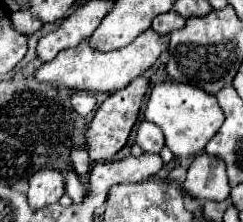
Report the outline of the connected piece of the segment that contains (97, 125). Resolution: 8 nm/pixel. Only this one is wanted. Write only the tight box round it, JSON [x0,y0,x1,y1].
[85,77,147,161]

